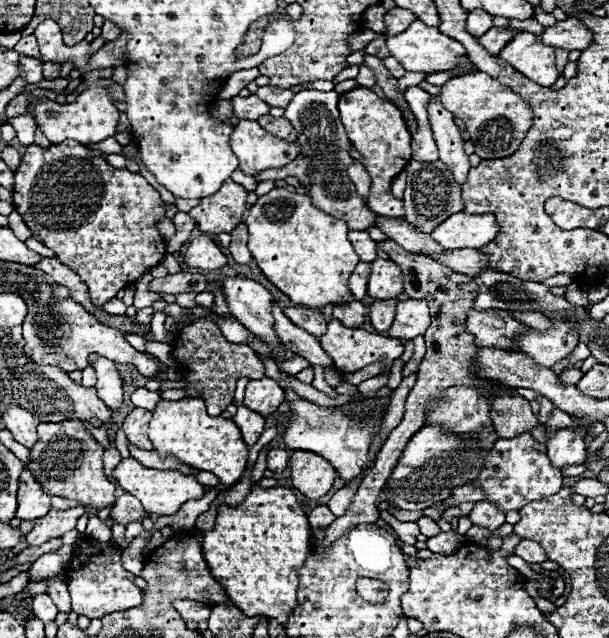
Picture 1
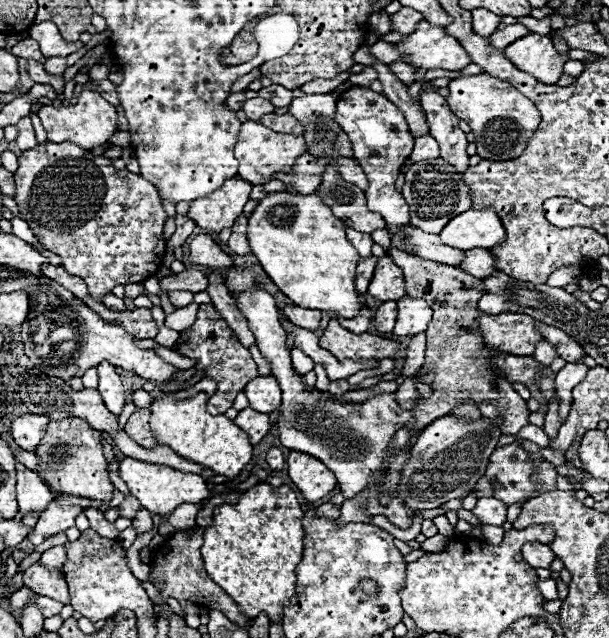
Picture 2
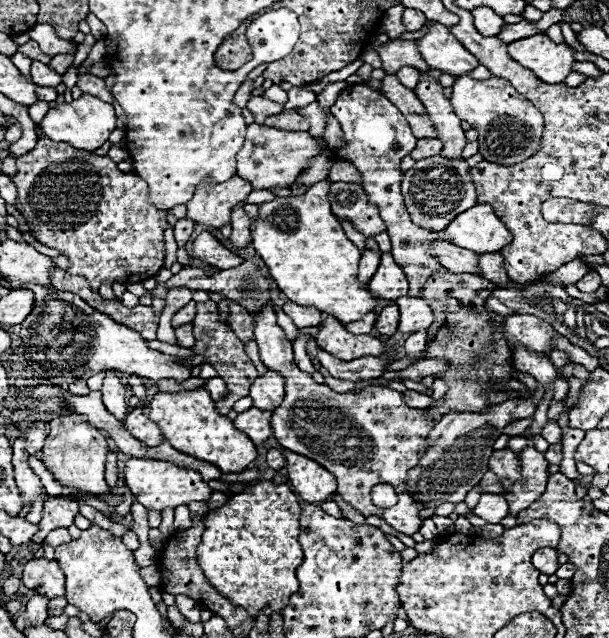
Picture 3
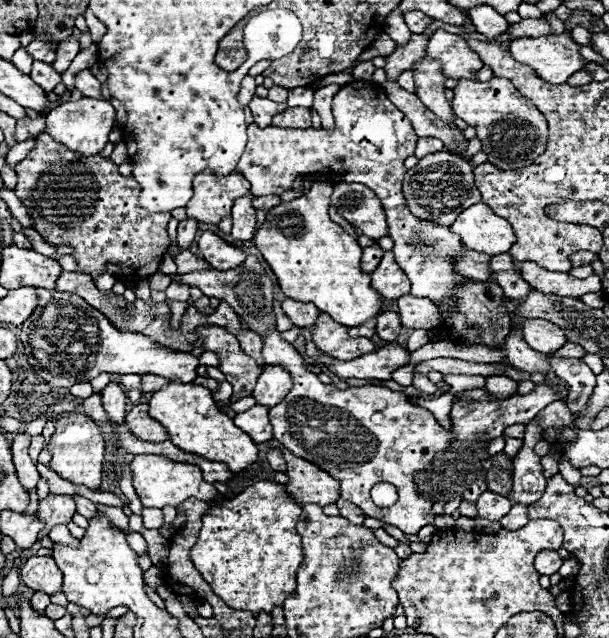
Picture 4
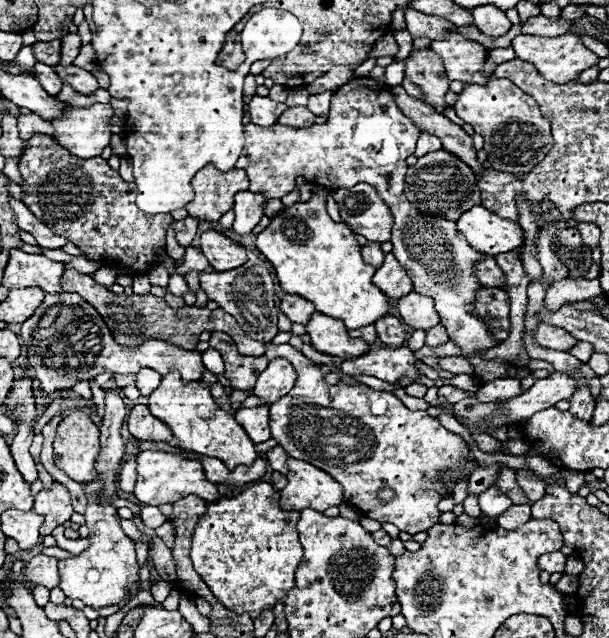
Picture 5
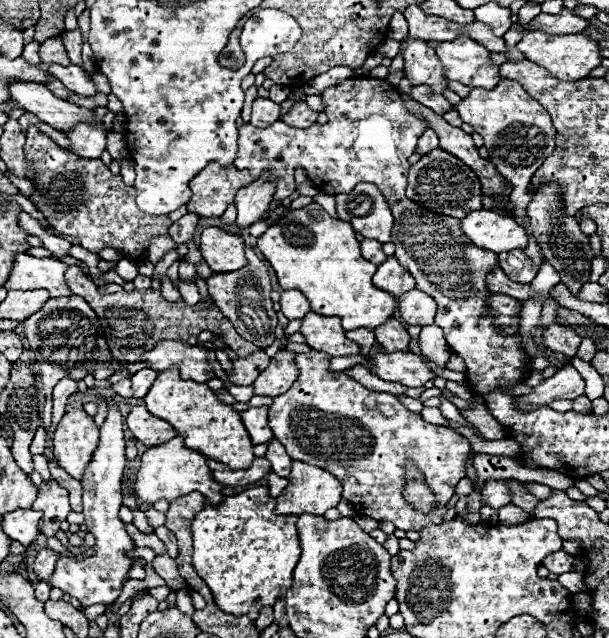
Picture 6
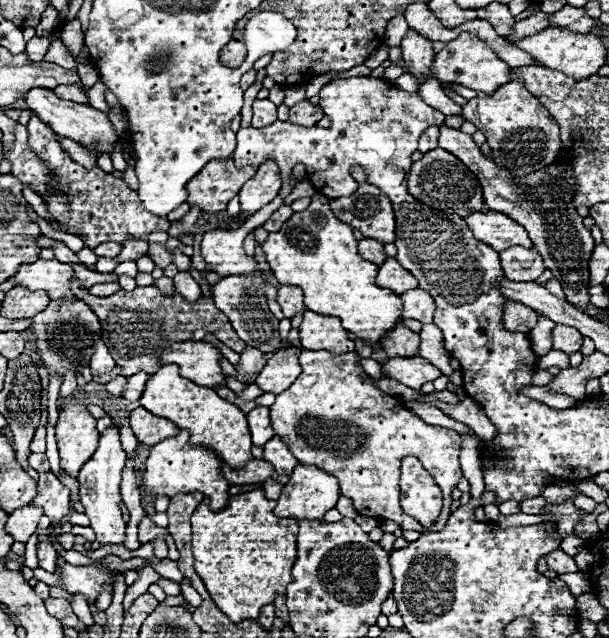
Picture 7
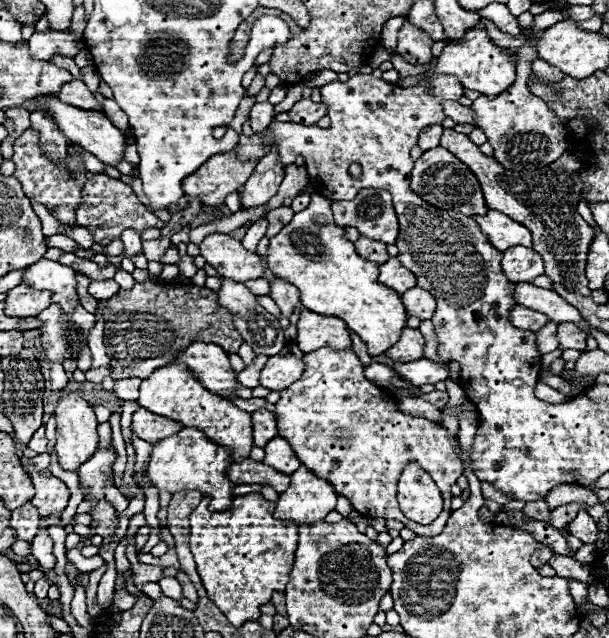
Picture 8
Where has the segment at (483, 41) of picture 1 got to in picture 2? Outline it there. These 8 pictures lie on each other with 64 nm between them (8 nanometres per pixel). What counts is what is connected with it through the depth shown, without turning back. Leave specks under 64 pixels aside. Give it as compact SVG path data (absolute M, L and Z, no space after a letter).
M508 24L508 26L500 26L494 34L488 36L488 42L496 48L496 50L504 50L508 44L512 44L512 40L518 40L518 36L526 36L530 30L524 28L522 24Z

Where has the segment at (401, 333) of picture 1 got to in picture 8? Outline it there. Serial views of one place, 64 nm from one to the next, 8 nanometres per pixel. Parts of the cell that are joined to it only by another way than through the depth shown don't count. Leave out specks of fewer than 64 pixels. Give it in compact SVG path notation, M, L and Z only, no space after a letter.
M414 286L402 294L402 302L406 306L408 316L416 316L420 320L430 320L436 310L436 300L430 296L430 292Z

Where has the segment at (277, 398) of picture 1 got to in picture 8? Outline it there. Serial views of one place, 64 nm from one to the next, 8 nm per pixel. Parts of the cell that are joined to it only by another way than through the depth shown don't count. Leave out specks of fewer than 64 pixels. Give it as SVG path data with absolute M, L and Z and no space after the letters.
M286 344L286 348L280 354L270 356L270 360L266 362L260 374L260 386L274 392L288 388L288 384L296 382L306 368L302 362L302 356L304 352L300 352L296 344Z

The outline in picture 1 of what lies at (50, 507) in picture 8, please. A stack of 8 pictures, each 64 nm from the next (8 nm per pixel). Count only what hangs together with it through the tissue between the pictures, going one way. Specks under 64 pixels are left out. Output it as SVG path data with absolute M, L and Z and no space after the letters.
M76 506L70 510L50 510L48 516L42 516L40 520L36 520L34 528L26 534L26 542L30 546L40 546L44 542L48 542L50 538L60 538L66 532L76 528L76 520L86 512L84 506Z

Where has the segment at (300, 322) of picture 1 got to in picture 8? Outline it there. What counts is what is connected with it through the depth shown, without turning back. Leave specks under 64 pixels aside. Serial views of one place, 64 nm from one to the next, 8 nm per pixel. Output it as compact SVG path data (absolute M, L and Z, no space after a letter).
M276 278L274 282L270 282L270 288L272 288L270 298L278 304L280 312L282 312L286 318L292 316L294 308L300 304L300 290L298 290L296 286L280 280L280 278Z

